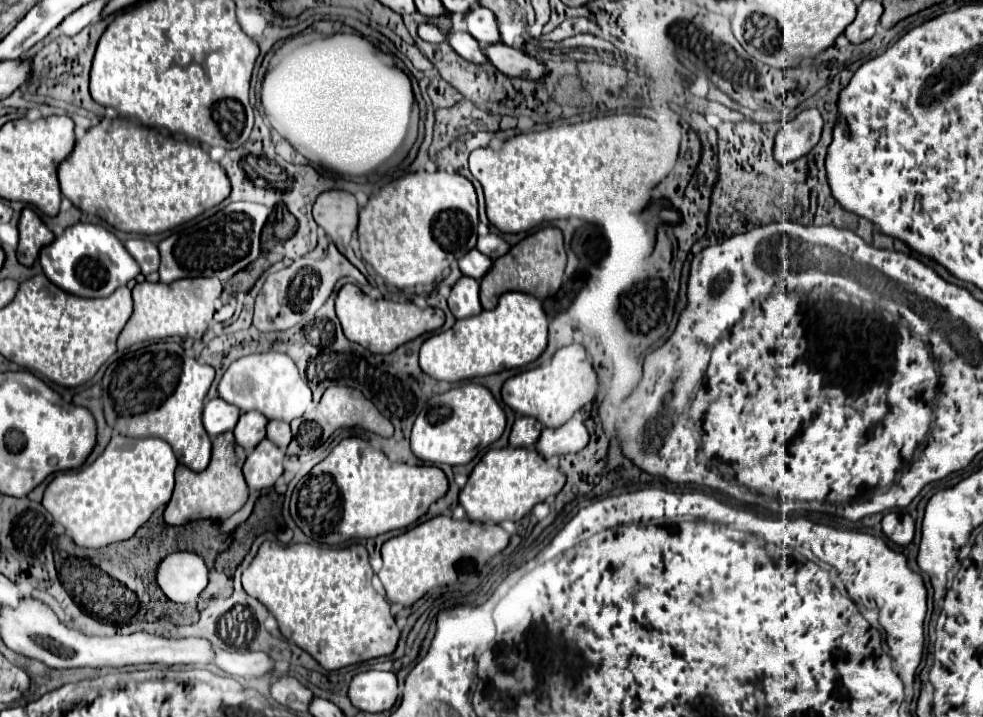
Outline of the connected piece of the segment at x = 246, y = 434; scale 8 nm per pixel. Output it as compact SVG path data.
M248 411L240 415L240 421L234 427L234 437L246 453L250 453L266 437L268 419L258 411Z

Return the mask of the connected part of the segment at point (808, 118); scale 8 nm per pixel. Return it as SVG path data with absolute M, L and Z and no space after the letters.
M806 109L796 119L786 121L776 135L776 157L798 159L806 155L818 141L822 131L822 117L818 109Z

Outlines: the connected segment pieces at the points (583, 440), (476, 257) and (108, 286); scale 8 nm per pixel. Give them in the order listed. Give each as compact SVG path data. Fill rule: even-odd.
M576 413L568 423L564 423L558 429L546 427L536 443L536 449L540 455L546 459L554 455L564 455L564 453L576 453L584 449L588 443L588 431L584 427L582 415Z
M472 249L472 251L468 251L468 253L458 261L458 265L460 265L460 271L462 271L464 275L480 281L480 279L488 273L492 261L490 261L490 257L486 257L486 255L480 253L478 249Z
M76 223L40 251L44 275L62 291L78 297L108 297L140 273L138 263L114 233L94 223Z

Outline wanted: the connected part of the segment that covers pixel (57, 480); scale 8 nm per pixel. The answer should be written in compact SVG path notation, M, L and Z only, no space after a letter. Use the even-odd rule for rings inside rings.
M114 435L104 453L92 465L84 464L77 469L56 473L56 477L48 483L44 491L42 503L46 511L66 529L66 535L70 535L78 547L106 547L110 543L130 539L160 505L166 505L170 501L176 465L178 461L172 453L172 447L164 439L130 439Z

